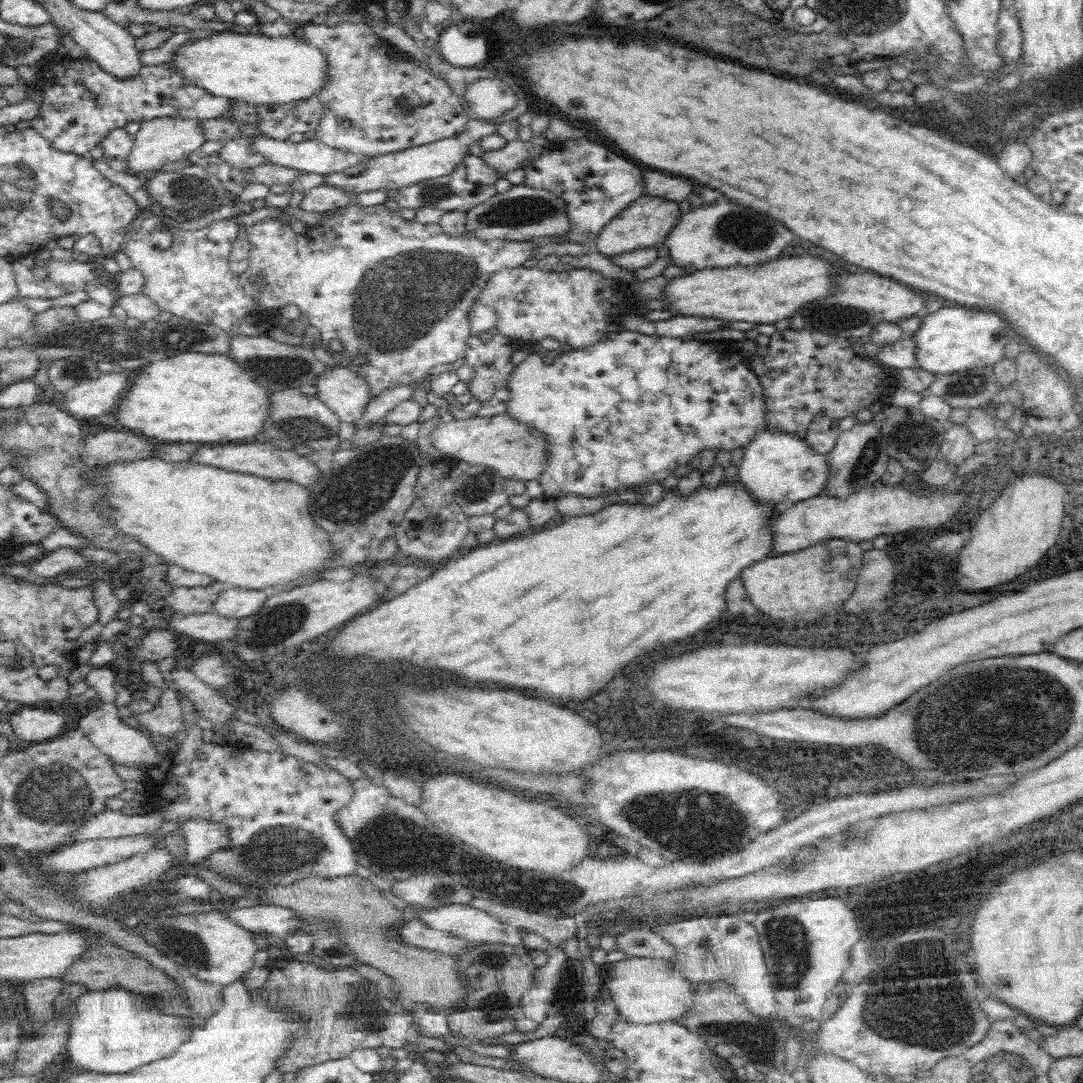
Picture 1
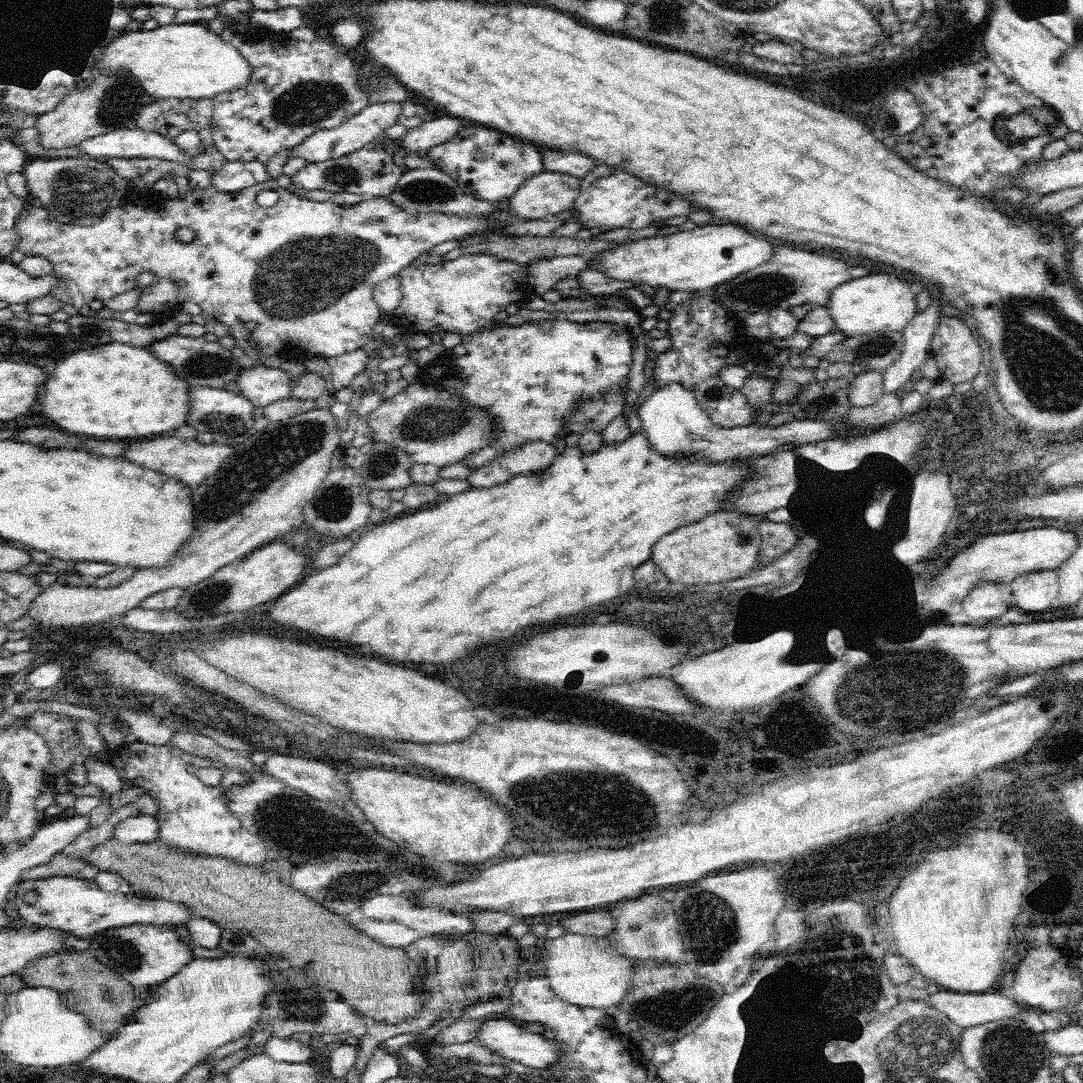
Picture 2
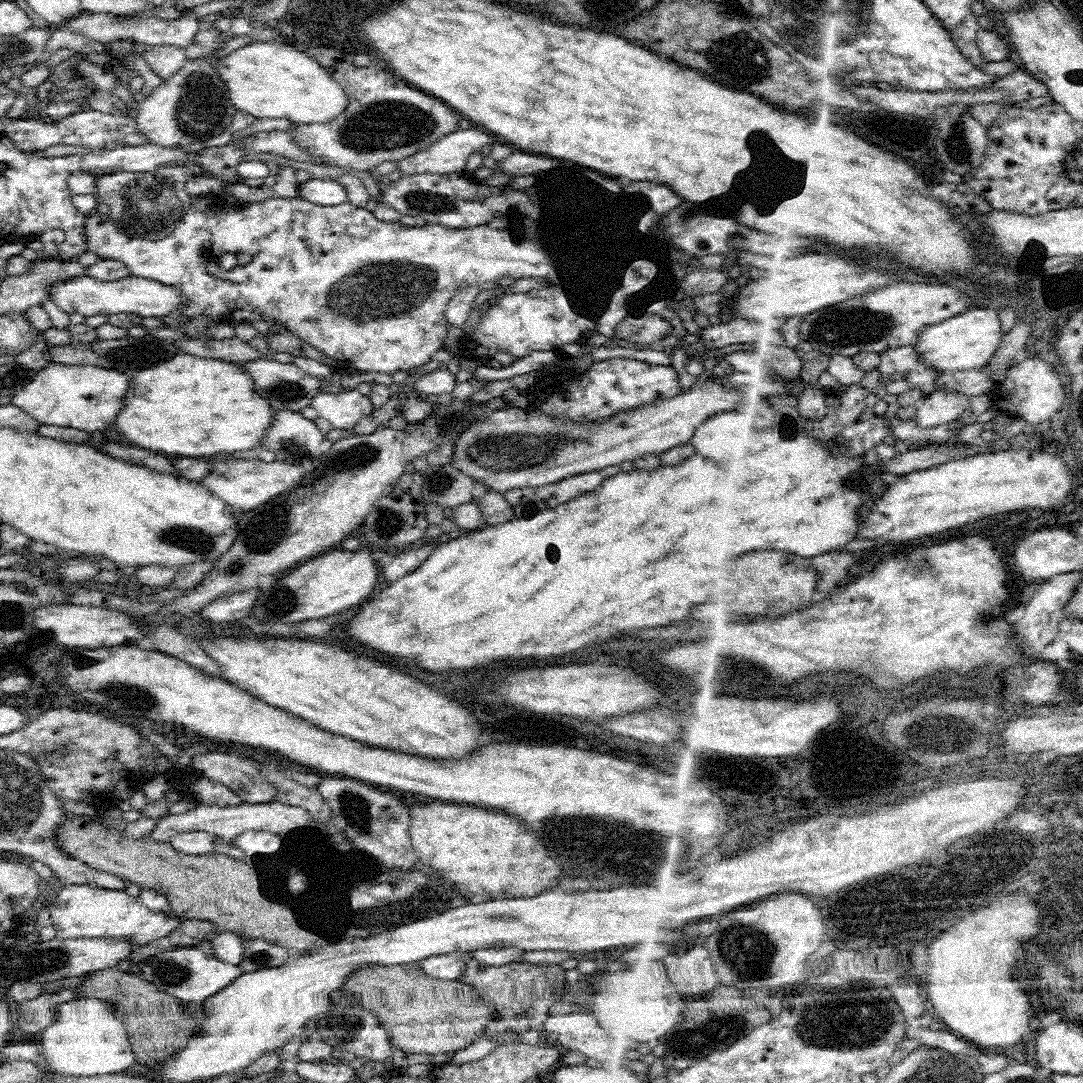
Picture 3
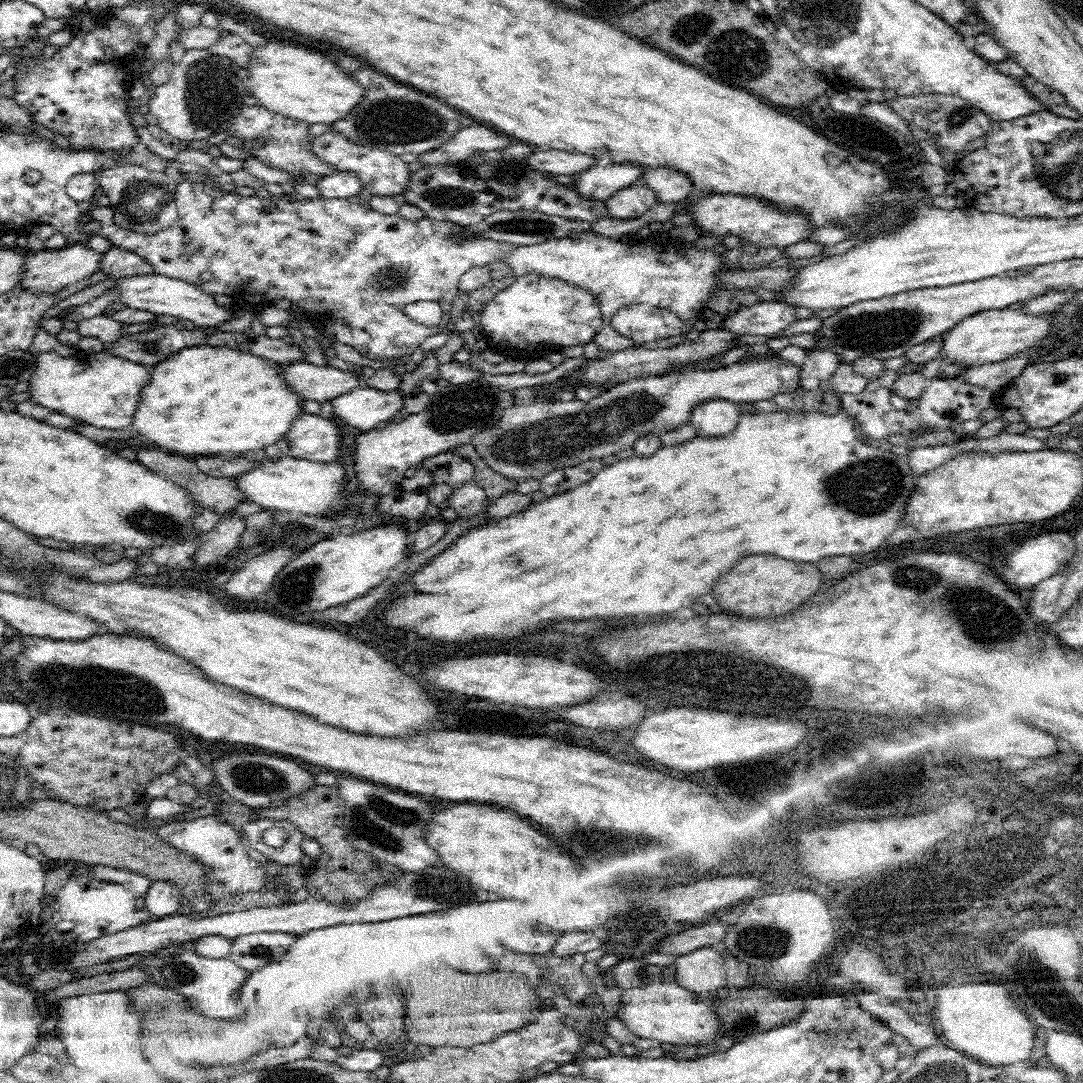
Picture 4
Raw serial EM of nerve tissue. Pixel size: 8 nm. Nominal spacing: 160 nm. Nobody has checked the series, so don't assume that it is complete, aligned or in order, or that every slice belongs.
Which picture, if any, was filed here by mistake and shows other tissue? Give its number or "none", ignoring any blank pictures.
none

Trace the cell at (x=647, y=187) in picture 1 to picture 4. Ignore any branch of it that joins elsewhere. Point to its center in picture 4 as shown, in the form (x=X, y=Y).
(x=670, y=188)

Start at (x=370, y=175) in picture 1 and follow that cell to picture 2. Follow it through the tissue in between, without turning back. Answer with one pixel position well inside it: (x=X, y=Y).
(x=357, y=132)

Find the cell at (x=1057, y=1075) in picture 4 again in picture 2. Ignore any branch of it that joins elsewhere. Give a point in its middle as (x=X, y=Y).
(x=1072, y=1040)

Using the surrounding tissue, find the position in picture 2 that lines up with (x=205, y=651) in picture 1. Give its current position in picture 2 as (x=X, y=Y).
(x=108, y=647)

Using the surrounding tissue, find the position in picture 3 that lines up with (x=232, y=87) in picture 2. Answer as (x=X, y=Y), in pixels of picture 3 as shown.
(x=302, y=109)

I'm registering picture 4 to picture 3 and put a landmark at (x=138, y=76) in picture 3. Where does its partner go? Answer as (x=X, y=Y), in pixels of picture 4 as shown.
(x=135, y=73)

